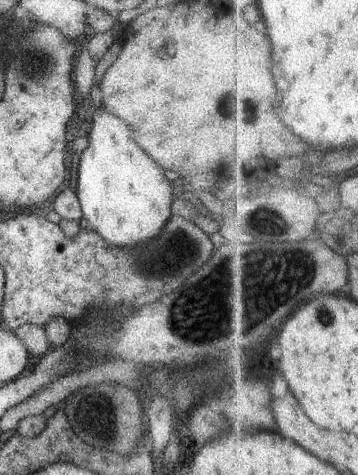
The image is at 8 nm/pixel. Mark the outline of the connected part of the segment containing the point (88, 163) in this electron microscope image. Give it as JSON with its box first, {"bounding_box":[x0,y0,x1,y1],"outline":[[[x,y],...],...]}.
{"bounding_box":[75,107,173,248],"outline":[[[103,107],[93,113],[91,131],[86,136],[89,139],[88,145],[79,154],[75,189],[87,227],[99,234],[108,246],[116,248],[134,246],[139,242],[149,243],[170,218],[169,205],[173,200],[171,183],[163,176],[163,169],[136,144],[132,138],[132,129],[127,125],[128,123],[123,123],[115,115],[103,111]]]}

